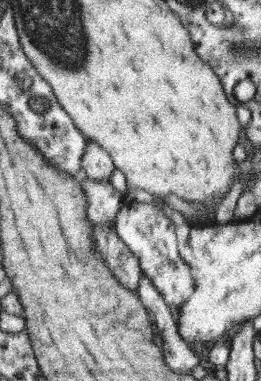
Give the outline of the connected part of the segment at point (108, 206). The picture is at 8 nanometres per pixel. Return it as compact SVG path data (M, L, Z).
M79 174L80 186L87 196L88 219L91 225L114 226L118 211L123 205L123 194L118 192L110 181L90 181L90 177Z

